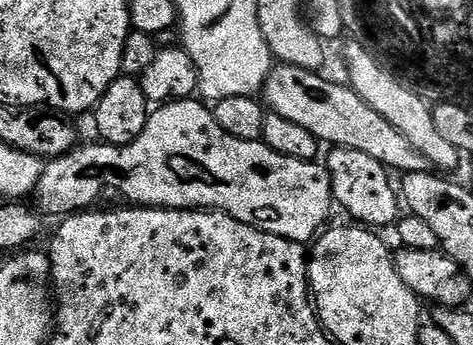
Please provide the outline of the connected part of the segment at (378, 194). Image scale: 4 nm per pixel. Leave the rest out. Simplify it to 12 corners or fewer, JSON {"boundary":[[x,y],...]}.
{"boundary":[[332,147],[331,195],[371,230],[400,219],[392,173],[361,150]]}

